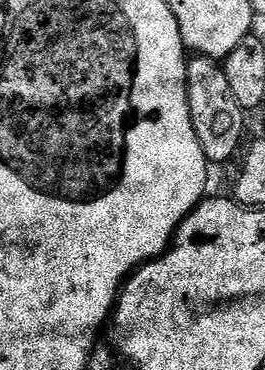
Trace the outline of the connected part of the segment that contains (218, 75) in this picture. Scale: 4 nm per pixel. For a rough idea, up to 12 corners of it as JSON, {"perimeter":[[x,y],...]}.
{"perimeter":[[188,60],[193,131],[212,166],[244,144],[245,110],[220,62]]}

